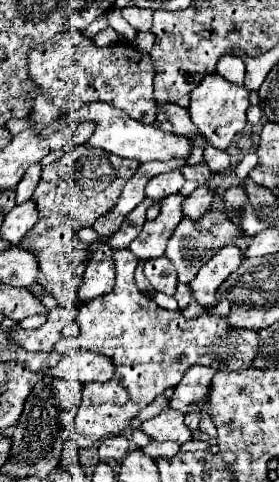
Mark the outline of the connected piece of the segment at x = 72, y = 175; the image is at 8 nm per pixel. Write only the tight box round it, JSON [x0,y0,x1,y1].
[20,145,138,301]

